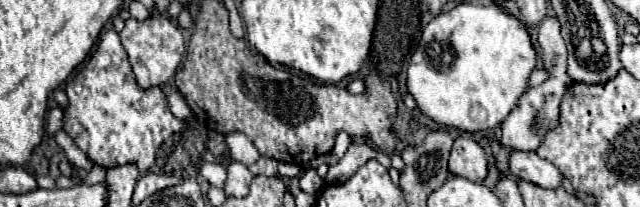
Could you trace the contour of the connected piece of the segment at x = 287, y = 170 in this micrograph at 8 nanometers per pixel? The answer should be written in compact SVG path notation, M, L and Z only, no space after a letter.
M279 162L278 163L278 175L281 178L284 177L297 177L299 174L301 174L302 169L300 166L297 166L297 164L291 164L287 162Z

